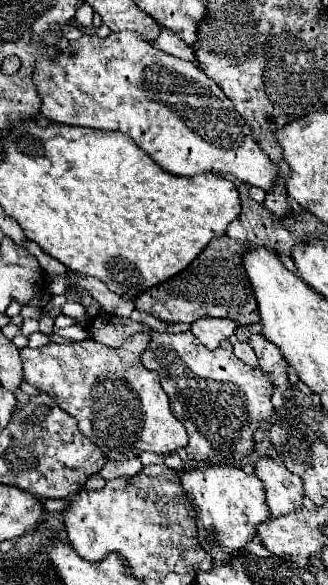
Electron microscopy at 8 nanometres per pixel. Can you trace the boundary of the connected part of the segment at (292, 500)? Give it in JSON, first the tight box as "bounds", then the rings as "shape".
{"bounds":[253,458,305,516],"shape":[[[259,458],[253,470],[265,484],[267,506],[275,516],[303,506],[305,494],[301,488],[301,480],[285,466],[277,464],[271,458]]]}

